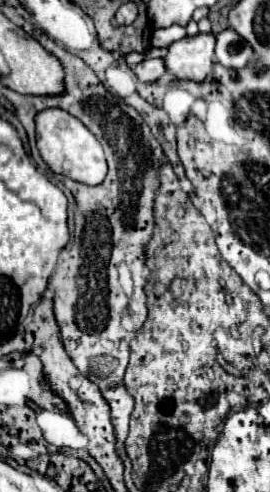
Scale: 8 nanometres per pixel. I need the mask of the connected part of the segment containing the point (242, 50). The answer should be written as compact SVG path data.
M229 27L217 35L215 45L217 63L231 69L243 69L251 59L253 59L253 47L235 29Z

